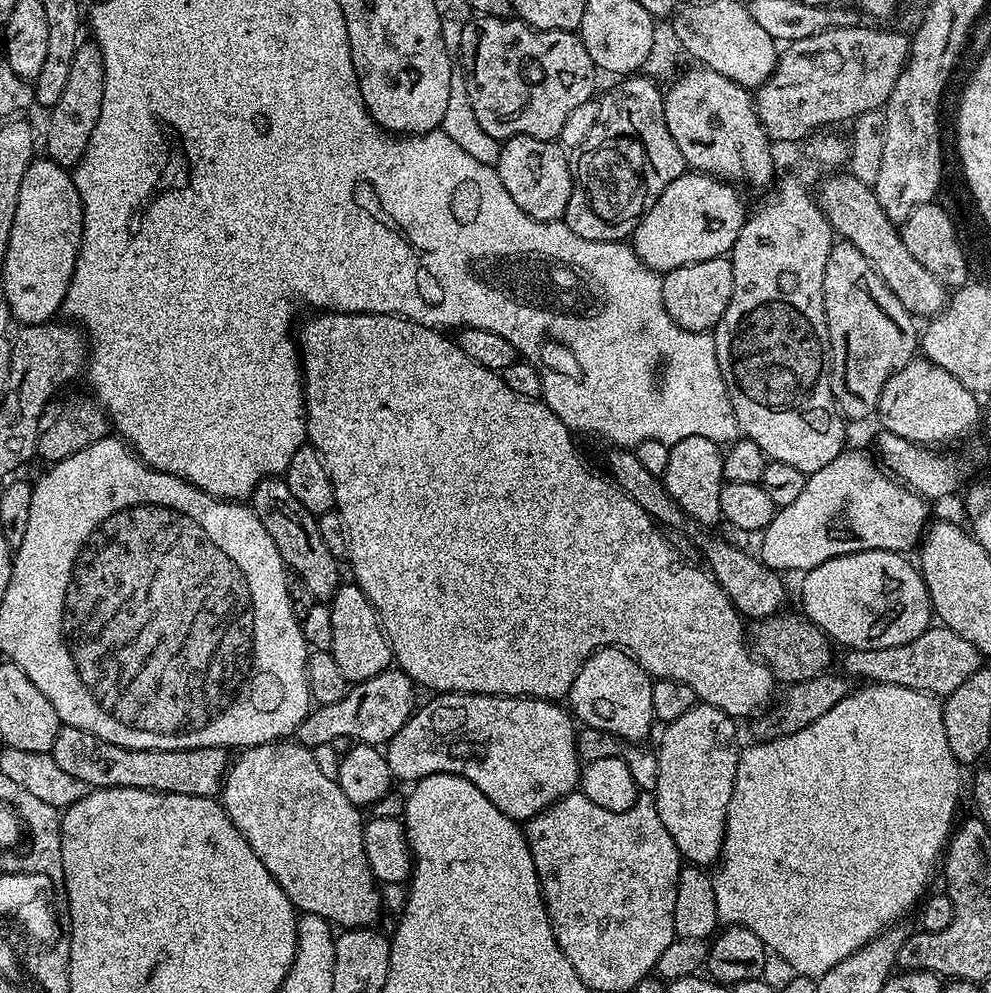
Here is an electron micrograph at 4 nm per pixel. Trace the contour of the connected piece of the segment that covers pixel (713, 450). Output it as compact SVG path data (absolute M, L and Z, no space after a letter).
M682 438L682 442L670 447L670 462L662 477L664 489L675 498L680 509L700 526L721 523L720 490L724 475L722 462L724 452L721 445L710 438Z

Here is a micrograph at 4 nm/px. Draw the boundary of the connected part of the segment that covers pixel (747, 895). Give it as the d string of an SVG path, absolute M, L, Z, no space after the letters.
M869 683L862 687L866 688L858 692L849 691L838 706L826 710L826 714L810 722L810 726L794 734L779 736L777 740L752 742L749 748L747 745L740 754L738 774L734 778L734 794L728 803L724 849L712 876L720 924L754 930L769 953L776 955L777 952L798 976L824 976L834 970L842 958L850 958L850 954L866 946L885 928L903 921L904 915L921 903L925 895L924 887L931 882L932 871L935 868L937 871L938 861L954 832L952 819L956 816L956 803L960 800L962 765L954 758L950 742L946 742L946 722L941 701L906 686Z

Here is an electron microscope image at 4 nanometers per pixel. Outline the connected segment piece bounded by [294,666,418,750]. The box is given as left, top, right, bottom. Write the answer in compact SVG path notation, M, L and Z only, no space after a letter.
M389 666L374 678L353 683L338 702L313 707L308 716L296 727L294 736L304 747L320 750L323 744L335 740L348 740L373 746L388 745L402 726L411 719L418 708L417 685L399 667Z

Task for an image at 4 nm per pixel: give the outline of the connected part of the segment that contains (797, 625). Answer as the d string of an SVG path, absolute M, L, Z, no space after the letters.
M777 614L767 616L765 620L755 621L747 629L746 639L760 663L765 664L777 681L785 685L800 684L815 676L825 675L832 664L833 641L829 640L826 633L818 625L803 615L784 616Z

